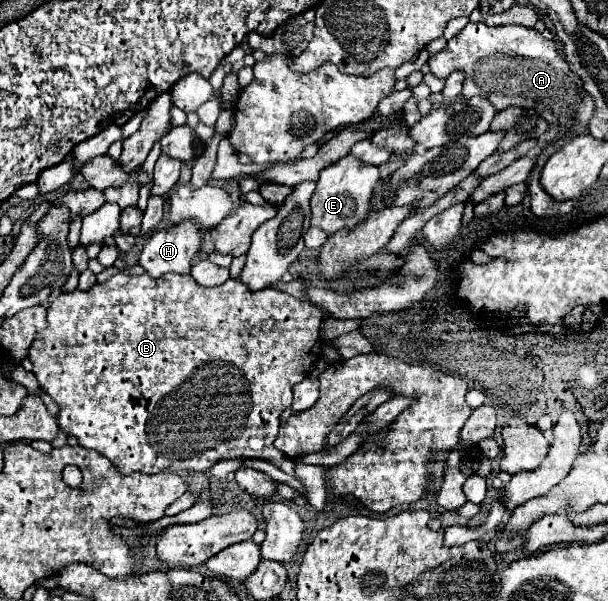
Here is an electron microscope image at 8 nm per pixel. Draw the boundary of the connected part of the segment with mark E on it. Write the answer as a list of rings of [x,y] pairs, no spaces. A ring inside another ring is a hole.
[[[351,155],[325,167],[311,197],[311,227],[319,227],[327,235],[335,235],[343,229],[355,229],[369,217],[371,195],[379,177],[377,167],[359,163],[359,159],[351,159]]]

